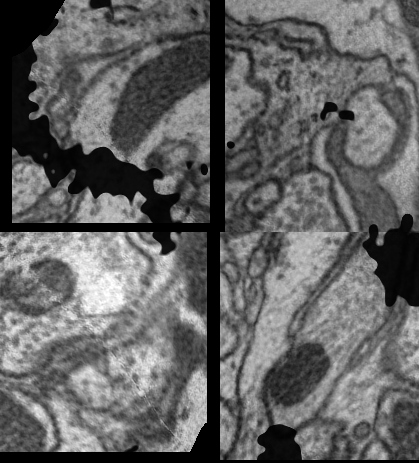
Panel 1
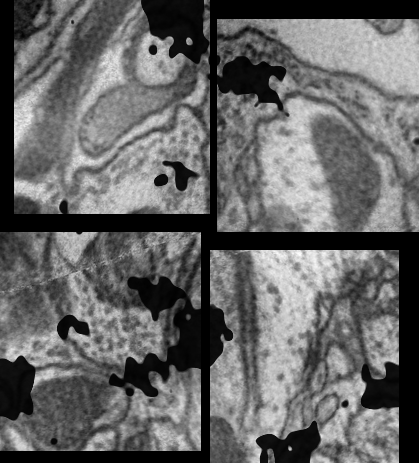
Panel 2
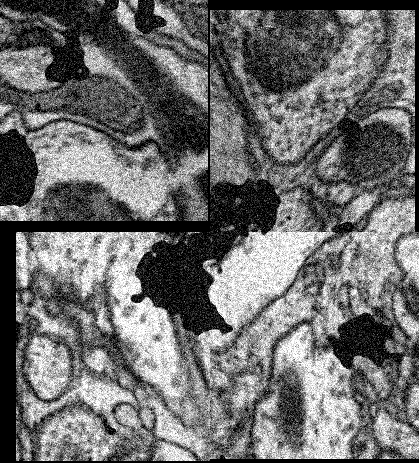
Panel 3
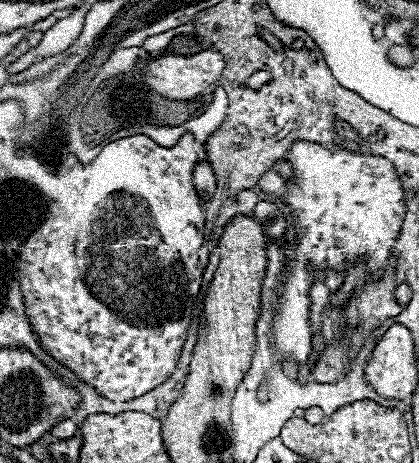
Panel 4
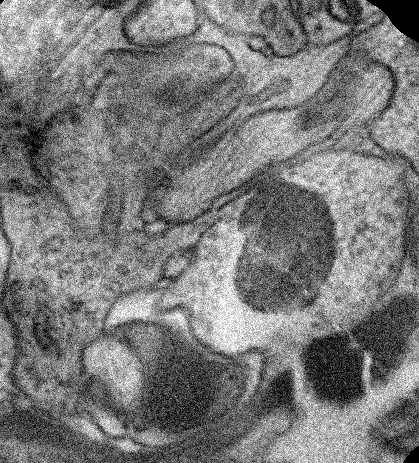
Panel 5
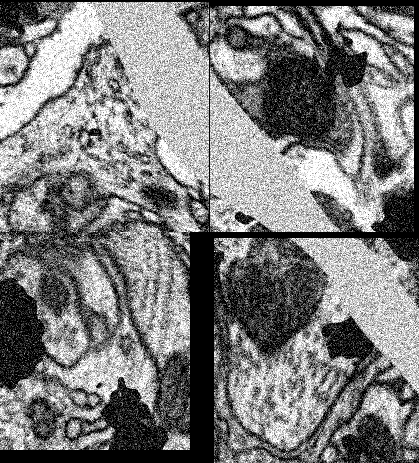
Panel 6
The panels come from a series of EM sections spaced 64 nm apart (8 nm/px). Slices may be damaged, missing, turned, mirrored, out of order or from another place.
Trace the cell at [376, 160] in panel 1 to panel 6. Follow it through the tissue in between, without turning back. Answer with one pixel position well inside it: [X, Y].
[228, 63]

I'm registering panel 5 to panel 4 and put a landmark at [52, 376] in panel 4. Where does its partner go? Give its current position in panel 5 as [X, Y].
[417, 222]

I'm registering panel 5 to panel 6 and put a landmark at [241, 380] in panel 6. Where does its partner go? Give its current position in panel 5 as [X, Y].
[317, 167]

